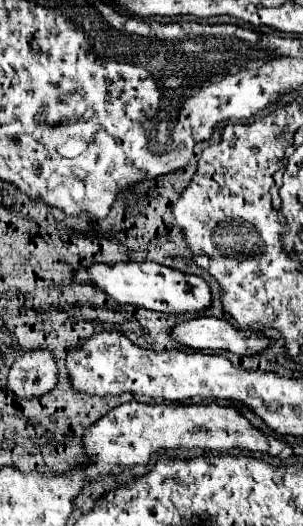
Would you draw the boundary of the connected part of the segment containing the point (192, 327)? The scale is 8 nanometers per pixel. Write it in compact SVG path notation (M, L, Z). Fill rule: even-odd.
M207 314L175 324L169 336L181 346L193 350L229 350L233 354L247 354L247 350L249 354L255 354L269 344L269 340L263 336L235 330L227 320L219 320Z

